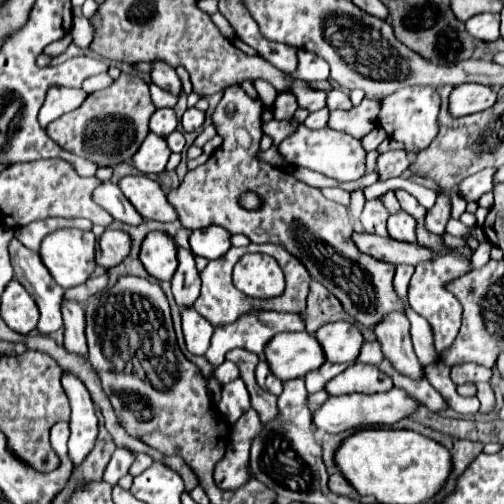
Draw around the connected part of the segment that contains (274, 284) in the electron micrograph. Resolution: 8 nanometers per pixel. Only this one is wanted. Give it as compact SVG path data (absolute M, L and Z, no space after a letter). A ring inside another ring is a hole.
M263 253L245 255L233 269L233 285L253 299L279 297L285 277L279 263Z

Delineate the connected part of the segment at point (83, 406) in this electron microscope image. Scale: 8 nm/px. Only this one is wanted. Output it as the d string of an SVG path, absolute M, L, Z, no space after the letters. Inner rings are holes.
M63 375L63 389L71 401L71 437L69 459L73 467L79 467L91 453L97 439L97 415L87 387L75 375Z

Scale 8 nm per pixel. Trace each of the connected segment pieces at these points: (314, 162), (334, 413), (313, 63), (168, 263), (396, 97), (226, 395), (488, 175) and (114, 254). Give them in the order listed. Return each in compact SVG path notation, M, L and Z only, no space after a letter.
M299 125L299 129L279 145L279 153L287 159L287 163L307 167L335 181L357 181L365 175L365 149L361 143L343 131L329 127L307 129L305 125Z
M393 387L385 393L347 393L347 395L331 395L315 413L313 413L313 425L327 433L341 433L349 429L359 429L367 425L393 425L417 411L419 403L411 399L403 389Z
M298 49L297 58L299 67L297 67L297 71L290 74L292 79L303 81L325 81L329 79L329 65L319 55Z
M151 231L141 245L141 263L159 281L171 281L177 269L177 243L169 233Z
M403 87L401 91L389 95L387 99L381 101L381 109L377 115L379 127L385 129L385 133L401 141L407 149L407 153L421 151L429 147L429 143L437 137L439 133L439 93L431 87Z
M241 379L229 381L222 386L218 410L229 423L235 423L245 411L249 411L249 393L245 391L245 383Z
M483 169L459 183L459 193L467 201L479 201L479 197L493 189L493 177L497 169Z
M105 229L105 233L99 239L99 251L97 251L97 265L111 269L119 265L131 251L131 237L125 231L111 231Z

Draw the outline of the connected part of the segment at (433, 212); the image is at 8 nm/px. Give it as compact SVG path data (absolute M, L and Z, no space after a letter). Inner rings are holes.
M441 195L437 199L437 203L433 205L433 209L429 209L427 215L425 215L427 231L441 235L445 231L445 223L449 219L449 213L451 213L451 201L449 201L447 195Z

